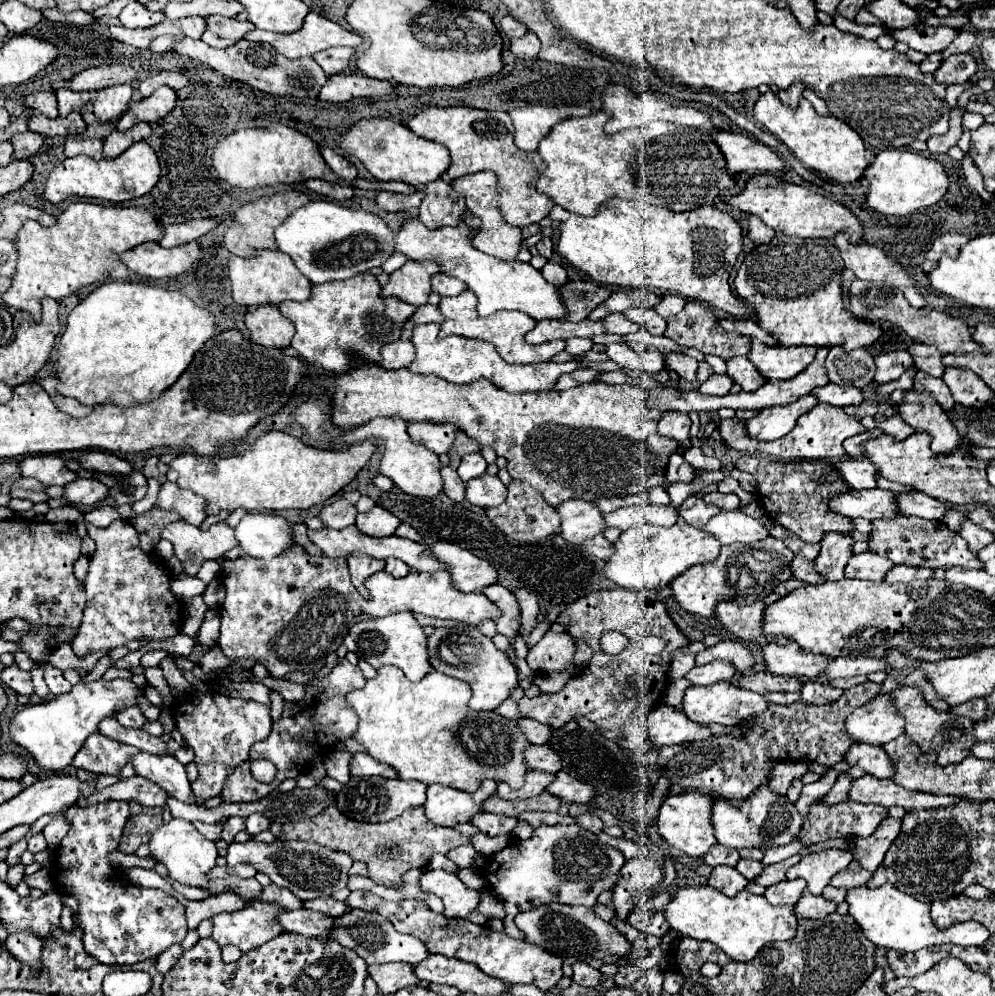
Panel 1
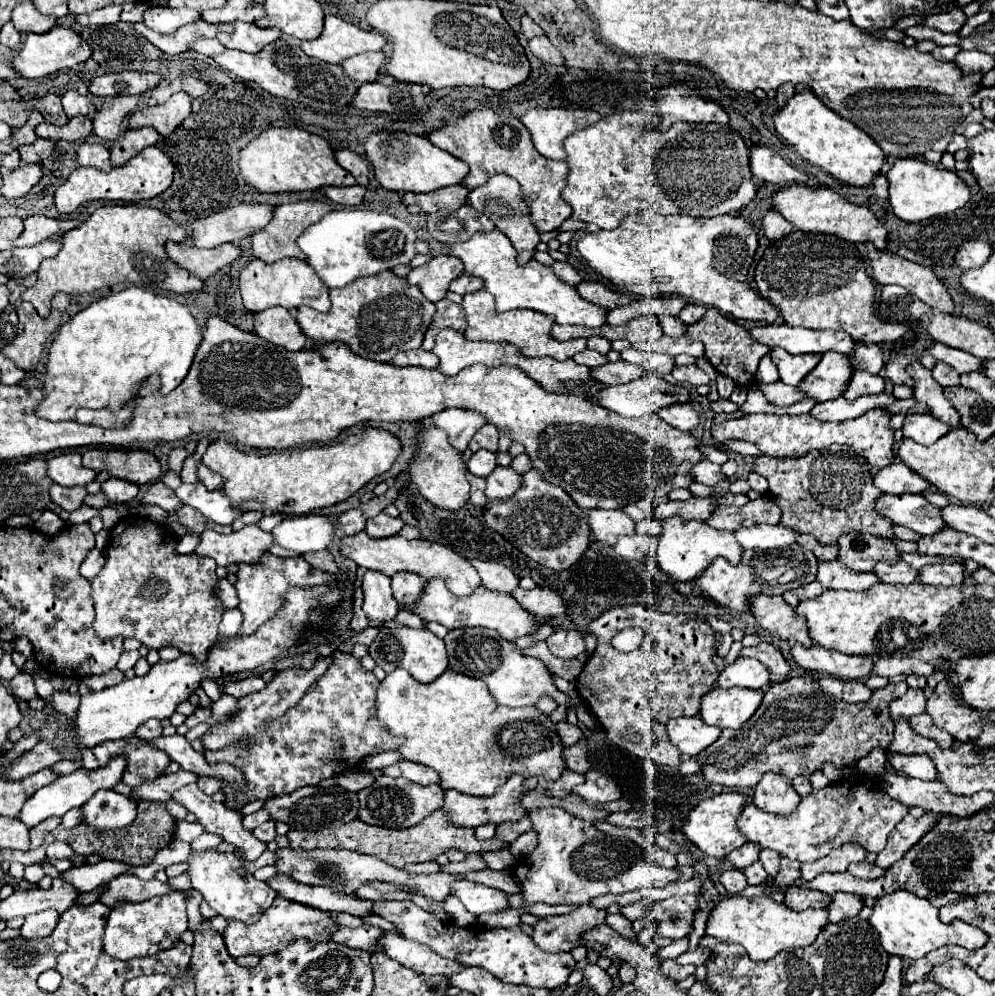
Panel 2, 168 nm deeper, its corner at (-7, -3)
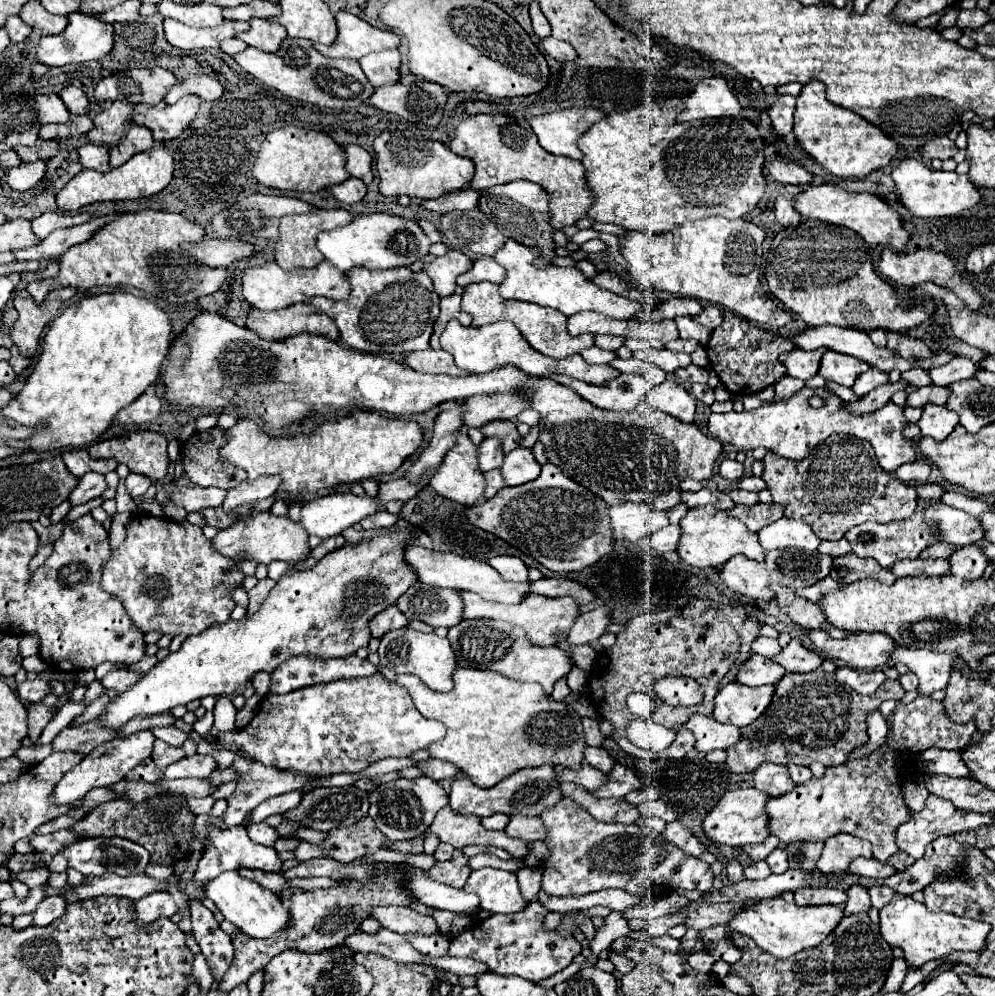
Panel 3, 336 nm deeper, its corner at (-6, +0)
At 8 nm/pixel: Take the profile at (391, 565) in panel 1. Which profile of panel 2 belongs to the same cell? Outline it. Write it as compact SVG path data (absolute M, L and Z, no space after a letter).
M395 575L393 577L393 597L399 605L415 605L425 589L425 579L419 579L419 575Z

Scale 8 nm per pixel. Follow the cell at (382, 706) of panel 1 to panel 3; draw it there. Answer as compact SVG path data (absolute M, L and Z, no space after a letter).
M460 666L456 668L452 678L454 678L454 688L446 694L438 694L426 688L416 676L410 676L410 674L396 676L396 684L406 686L418 712L424 718L440 720L448 728L442 740L430 744L428 752L432 758L452 762L460 770L460 774L465 772L466 776L480 788L490 788L500 780L504 780L506 776L510 776L512 772L528 766L560 764L570 770L578 770L582 766L582 750L586 744L584 744L580 716L576 712L570 712L564 702L554 702L550 696L546 696L540 684L516 682L490 670L474 670L474 668L460 668Z

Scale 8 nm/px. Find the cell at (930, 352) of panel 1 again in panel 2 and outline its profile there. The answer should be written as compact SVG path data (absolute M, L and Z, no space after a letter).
M939 361L939 363L933 367L933 377L935 377L943 387L955 387L955 385L959 385L959 373L957 373L951 365L947 365L947 363L943 363L943 361Z

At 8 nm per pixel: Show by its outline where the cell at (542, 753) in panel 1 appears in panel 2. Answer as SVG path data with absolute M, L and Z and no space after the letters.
M577 743L573 747L567 747L565 751L565 759L567 759L567 769L573 769L577 773L587 773L593 765L589 761L589 753L587 753L587 743Z

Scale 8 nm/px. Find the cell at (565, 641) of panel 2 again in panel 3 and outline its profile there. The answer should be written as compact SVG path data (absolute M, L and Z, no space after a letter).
M596 608L592 612L580 614L574 626L568 632L566 642L570 646L580 646L580 644L590 644L596 638L600 638L610 624L610 612L606 608Z

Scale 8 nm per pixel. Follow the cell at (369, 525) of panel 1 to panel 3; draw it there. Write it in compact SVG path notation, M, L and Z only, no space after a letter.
M382 510L382 512L376 512L374 516L368 516L360 524L362 524L364 530L372 530L372 528L392 528L396 522L398 522L396 514L390 514L388 510Z

